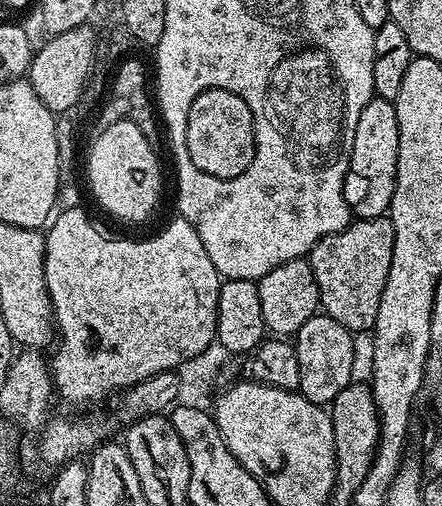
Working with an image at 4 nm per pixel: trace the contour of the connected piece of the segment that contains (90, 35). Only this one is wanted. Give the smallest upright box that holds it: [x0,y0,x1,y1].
[28,25,96,113]

